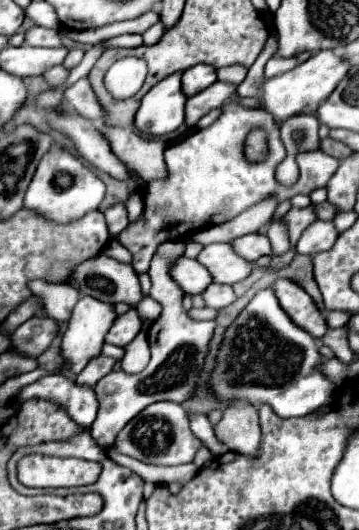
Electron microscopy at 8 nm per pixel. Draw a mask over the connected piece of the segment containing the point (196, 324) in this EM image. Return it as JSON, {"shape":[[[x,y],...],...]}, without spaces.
{"shape":[[[180,241],[162,243],[156,249],[152,263],[150,263],[150,269],[148,269],[148,275],[152,279],[150,297],[162,305],[160,317],[148,329],[148,339],[152,343],[150,363],[138,375],[128,375],[124,371],[112,371],[106,377],[102,377],[94,387],[96,395],[98,395],[100,409],[98,409],[96,421],[90,427],[90,435],[104,451],[114,445],[116,435],[142,409],[146,409],[148,405],[152,405],[156,401],[184,403],[194,395],[194,391],[198,387],[198,377],[204,369],[204,361],[208,355],[208,345],[214,337],[216,321],[196,321],[182,307],[184,291],[172,279],[170,267],[184,255],[184,249],[186,249],[184,241],[182,243]]]}

